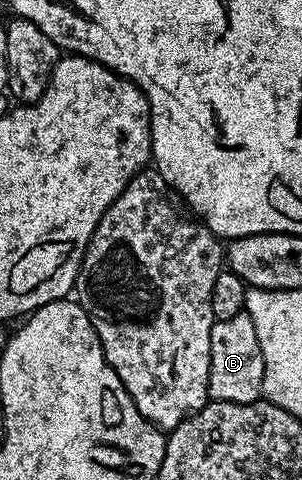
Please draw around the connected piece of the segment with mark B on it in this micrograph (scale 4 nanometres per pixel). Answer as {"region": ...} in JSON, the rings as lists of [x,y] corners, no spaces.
{"region":[[[247,313],[229,319],[217,319],[210,329],[210,381],[208,397],[212,401],[255,403],[264,393],[264,362],[254,333],[254,321]]]}

